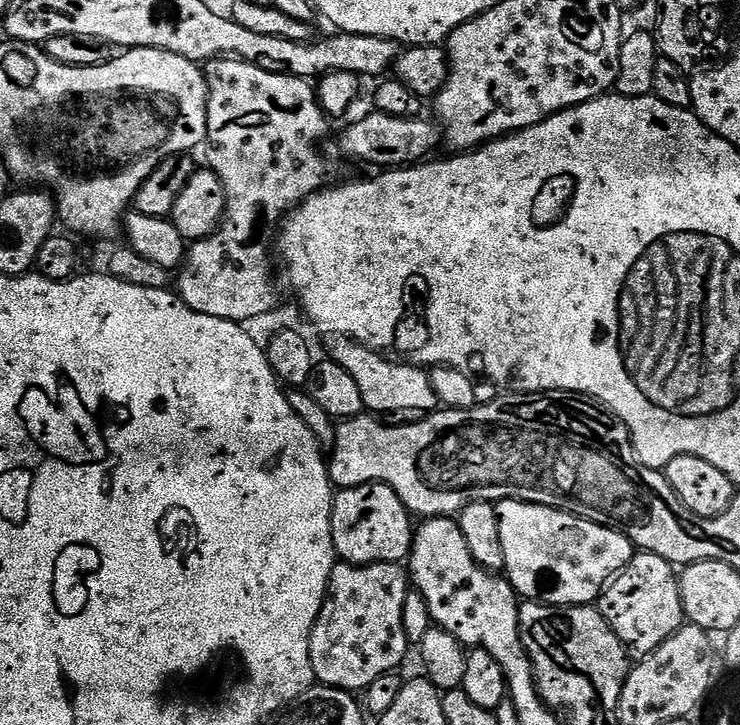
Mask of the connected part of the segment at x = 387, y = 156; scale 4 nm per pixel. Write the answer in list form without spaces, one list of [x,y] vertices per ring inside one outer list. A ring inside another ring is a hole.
[[[373,111],[371,115],[354,121],[340,136],[340,148],[352,160],[361,160],[364,164],[372,164],[384,170],[390,170],[394,167],[407,167],[423,161],[430,154],[428,152],[442,142],[441,129],[437,125],[433,124],[432,126],[424,120],[425,118],[394,118],[377,111]]]

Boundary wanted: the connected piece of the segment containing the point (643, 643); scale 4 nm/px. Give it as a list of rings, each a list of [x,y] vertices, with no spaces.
[[[637,551],[630,563],[613,576],[600,594],[598,607],[602,618],[614,630],[618,642],[633,657],[649,656],[686,623],[677,569],[666,558],[653,552]]]

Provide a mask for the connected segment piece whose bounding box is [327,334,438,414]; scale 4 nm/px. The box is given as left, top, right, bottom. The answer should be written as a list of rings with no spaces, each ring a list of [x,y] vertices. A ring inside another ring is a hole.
[[[333,335],[328,344],[327,355],[354,382],[358,382],[358,390],[362,390],[362,402],[365,409],[372,414],[380,412],[416,412],[412,414],[431,414],[437,411],[438,401],[431,385],[429,373],[423,367],[411,362],[397,362],[395,359],[387,360],[387,355],[381,354],[377,349],[368,347],[367,344],[359,344],[357,340],[351,340],[348,336]]]

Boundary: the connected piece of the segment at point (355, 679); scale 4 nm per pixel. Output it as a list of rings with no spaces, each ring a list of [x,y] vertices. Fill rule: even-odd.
[[[337,562],[328,579],[328,593],[312,627],[310,658],[317,681],[353,694],[368,688],[374,678],[396,672],[408,656],[410,645],[402,630],[402,606],[410,591],[410,577],[400,564],[346,564]]]

